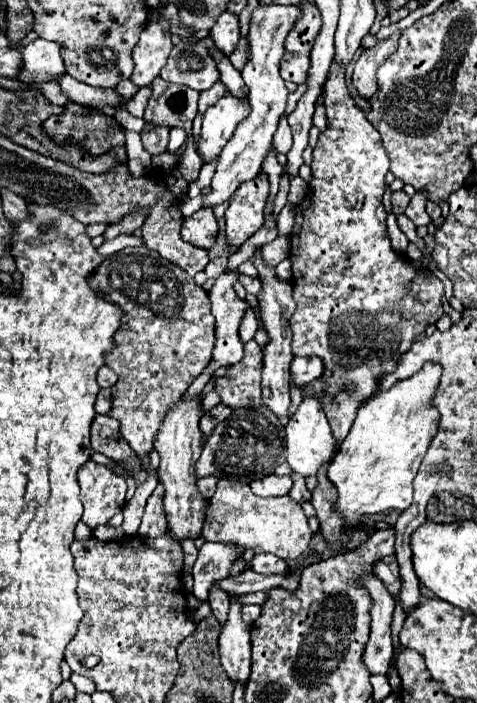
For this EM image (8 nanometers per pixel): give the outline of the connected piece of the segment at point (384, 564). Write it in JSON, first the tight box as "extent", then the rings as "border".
{"extent":[374,555,400,595],"border":[[[388,555],[384,559],[378,559],[374,563],[374,575],[386,585],[388,593],[390,595],[398,595],[400,591],[400,577],[398,577],[398,563],[396,563],[396,557],[394,555]]]}

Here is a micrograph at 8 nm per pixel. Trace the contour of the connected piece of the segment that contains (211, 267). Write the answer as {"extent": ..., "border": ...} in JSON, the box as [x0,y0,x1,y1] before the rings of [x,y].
{"extent":[204,257,228,279],"border":[[[216,257],[216,259],[210,259],[210,263],[206,265],[204,273],[206,273],[208,277],[214,277],[214,279],[216,279],[218,275],[222,275],[222,273],[224,273],[226,263],[228,263],[228,259],[226,259],[226,257]]]}

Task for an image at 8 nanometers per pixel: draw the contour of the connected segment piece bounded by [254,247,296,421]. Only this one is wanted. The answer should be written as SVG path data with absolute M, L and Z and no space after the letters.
M260 247L254 253L254 267L258 269L258 277L262 283L262 291L256 295L258 305L260 305L260 323L268 331L268 347L262 347L264 353L264 369L262 369L262 401L268 405L282 421L288 417L288 407L290 407L290 361L292 361L292 351L290 351L290 341L292 333L288 327L288 319L294 313L294 299L292 299L292 285L284 279L280 279L274 271L274 267L264 265Z

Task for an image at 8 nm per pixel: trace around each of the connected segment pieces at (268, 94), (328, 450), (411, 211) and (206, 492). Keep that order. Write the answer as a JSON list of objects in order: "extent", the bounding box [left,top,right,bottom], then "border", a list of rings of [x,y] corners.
[{"extent":[202,3,300,207],"border":[[[274,3],[258,5],[252,11],[250,33],[248,33],[252,59],[242,69],[242,79],[244,79],[246,87],[250,89],[248,103],[250,103],[252,111],[238,125],[234,137],[222,149],[218,165],[216,165],[216,173],[214,173],[212,185],[210,185],[212,191],[208,195],[204,195],[202,207],[214,207],[214,205],[220,205],[220,203],[228,201],[242,181],[254,179],[260,173],[262,161],[266,159],[268,149],[272,145],[272,135],[274,135],[274,131],[278,127],[278,119],[280,119],[280,115],[286,109],[288,89],[284,85],[284,79],[280,77],[278,65],[280,65],[280,59],[282,59],[282,43],[284,43],[286,35],[290,33],[290,29],[292,29],[292,25],[294,25],[298,15],[300,15],[298,7],[274,5]]]},{"extent":[286,397,336,477],"border":[[[312,397],[302,399],[298,411],[286,425],[286,449],[288,449],[288,465],[292,467],[292,471],[296,471],[304,477],[316,475],[318,467],[322,467],[324,463],[328,463],[334,457],[336,439],[332,437],[328,419],[326,419],[318,399],[312,399]]]},{"extent":[404,193,432,227],"border":[[[416,193],[416,195],[412,197],[408,209],[404,211],[404,213],[408,215],[408,219],[410,219],[416,227],[420,227],[420,225],[428,225],[428,223],[432,221],[430,217],[424,217],[424,203],[426,203],[424,193]]]},{"extent":[198,475,218,499],"border":[[[208,475],[208,477],[198,479],[198,489],[200,489],[200,493],[202,493],[206,499],[210,499],[210,497],[214,495],[214,491],[216,491],[216,483],[218,483],[218,477]]]}]

